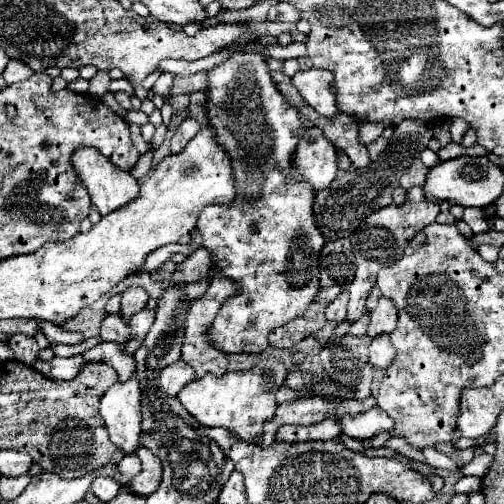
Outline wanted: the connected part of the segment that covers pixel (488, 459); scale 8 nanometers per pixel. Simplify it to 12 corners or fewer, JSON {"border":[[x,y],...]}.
{"border":[[483,453],[465,467],[464,476],[483,478],[494,457]]}

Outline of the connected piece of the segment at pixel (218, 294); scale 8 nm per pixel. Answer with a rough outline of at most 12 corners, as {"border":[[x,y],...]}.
{"border":[[213,273],[209,291],[187,315],[181,359],[197,377],[227,372],[227,355],[207,331],[235,293],[235,283]]}

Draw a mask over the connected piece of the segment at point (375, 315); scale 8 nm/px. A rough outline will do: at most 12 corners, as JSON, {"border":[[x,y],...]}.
{"border":[[381,297],[371,313],[367,335],[393,333],[395,305]]}

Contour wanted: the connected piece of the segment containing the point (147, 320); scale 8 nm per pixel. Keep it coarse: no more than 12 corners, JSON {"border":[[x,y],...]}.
{"border":[[143,309],[131,317],[133,339],[125,345],[125,353],[141,347],[149,327],[155,321],[153,309]]}

